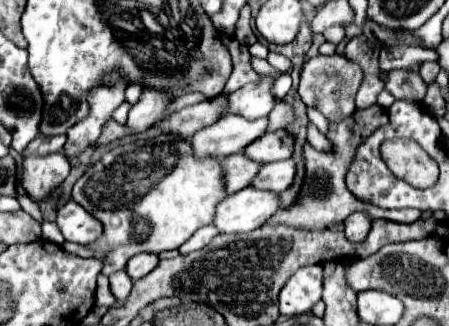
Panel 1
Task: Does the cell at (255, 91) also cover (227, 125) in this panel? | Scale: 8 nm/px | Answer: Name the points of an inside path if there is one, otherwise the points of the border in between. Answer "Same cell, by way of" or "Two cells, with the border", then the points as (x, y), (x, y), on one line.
Two cells, with the border (227, 113), (239, 114), (244, 118), (249, 118), (251, 121), (257, 120), (258, 118), (269, 117)

